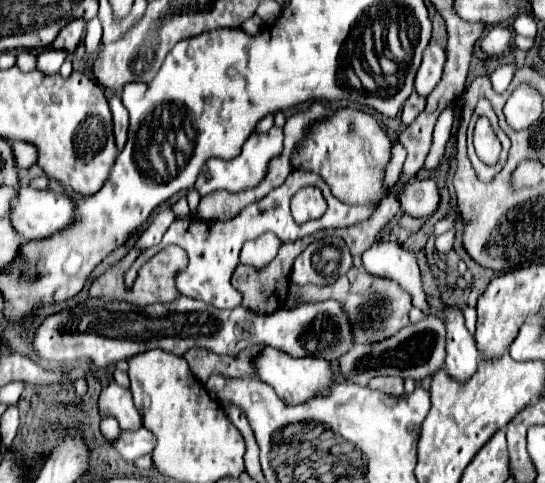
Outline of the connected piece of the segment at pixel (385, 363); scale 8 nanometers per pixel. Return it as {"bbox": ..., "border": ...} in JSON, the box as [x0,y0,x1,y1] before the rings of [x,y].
{"bbox":[337,316,445,386],"border":[[[433,316],[423,318],[417,324],[407,324],[387,340],[375,344],[355,344],[345,356],[339,358],[337,370],[343,376],[343,380],[359,386],[367,386],[367,382],[375,376],[401,376],[421,380],[425,376],[433,376],[433,372],[443,366],[443,356],[445,356],[443,320]]]}

